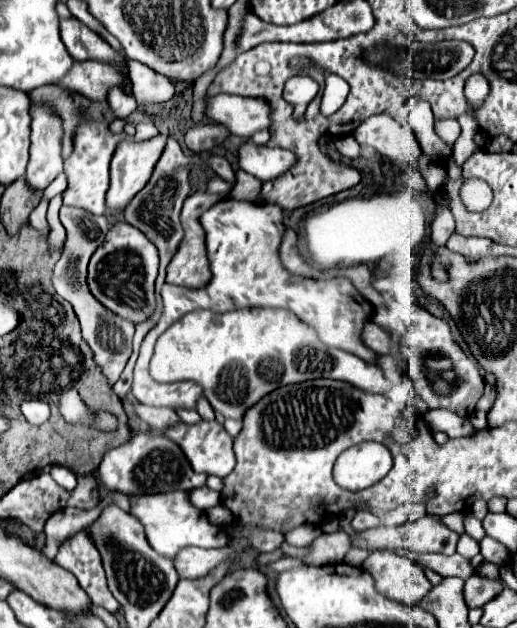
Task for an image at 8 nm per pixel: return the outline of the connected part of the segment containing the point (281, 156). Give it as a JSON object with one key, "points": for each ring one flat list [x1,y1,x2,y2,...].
{"points":[[246,141,238,149,238,163,240,169,248,171,260,181,276,179,284,171,288,171,294,165,296,157,292,151,282,149,282,147,264,147,264,145,254,145,252,141]]}

